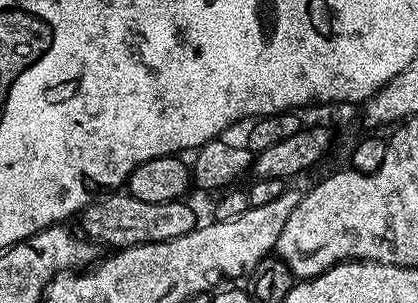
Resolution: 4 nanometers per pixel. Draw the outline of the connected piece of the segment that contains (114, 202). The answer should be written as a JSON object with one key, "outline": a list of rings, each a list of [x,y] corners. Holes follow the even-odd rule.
{"outline":[[[103,194],[92,199],[78,217],[82,235],[95,241],[96,245],[108,244],[108,249],[122,250],[138,244],[169,242],[189,234],[197,226],[195,212],[187,205],[186,199],[173,202],[141,202],[130,194]],[[123,195],[123,196],[119,196]]]}

